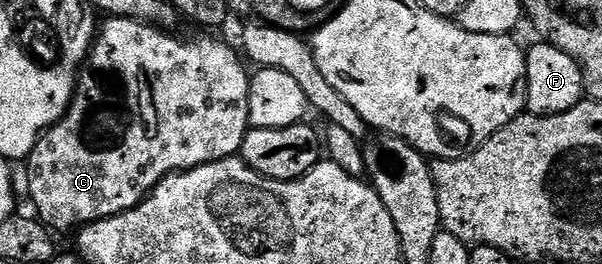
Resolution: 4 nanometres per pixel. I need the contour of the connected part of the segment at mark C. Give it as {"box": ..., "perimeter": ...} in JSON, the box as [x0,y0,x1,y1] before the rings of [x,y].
{"box":[26,18,250,232],"perimeter":[[[133,18],[107,19],[108,23],[99,27],[96,41],[88,52],[78,70],[76,93],[68,111],[52,127],[41,134],[38,144],[26,159],[28,166],[28,194],[36,205],[35,213],[41,222],[53,232],[59,230],[72,230],[88,226],[91,222],[101,222],[107,218],[118,216],[130,208],[134,208],[143,198],[148,197],[159,186],[160,181],[171,174],[178,174],[182,170],[193,170],[202,164],[217,162],[223,158],[237,157],[248,135],[250,125],[248,122],[248,88],[250,70],[240,63],[241,55],[231,50],[224,42],[216,38],[175,38],[172,32],[165,32],[159,26],[147,22],[139,22]]]}

